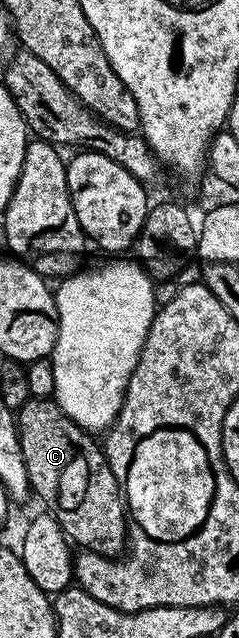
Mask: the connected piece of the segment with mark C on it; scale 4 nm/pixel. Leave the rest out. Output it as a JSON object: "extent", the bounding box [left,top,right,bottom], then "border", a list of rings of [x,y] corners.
{"extent":[17,398,129,560],"border":[[[32,398],[17,411],[17,421],[21,452],[25,456],[25,466],[34,497],[39,497],[47,505],[44,507],[75,546],[77,544],[79,548],[95,556],[100,554],[100,559],[103,560],[118,559],[129,546],[129,515],[122,485],[111,465],[107,463],[104,447],[100,443],[98,446],[91,439],[94,437],[80,428],[54,400]]]}

